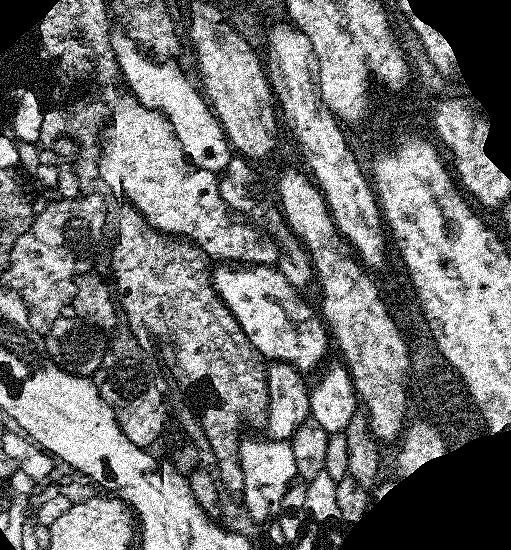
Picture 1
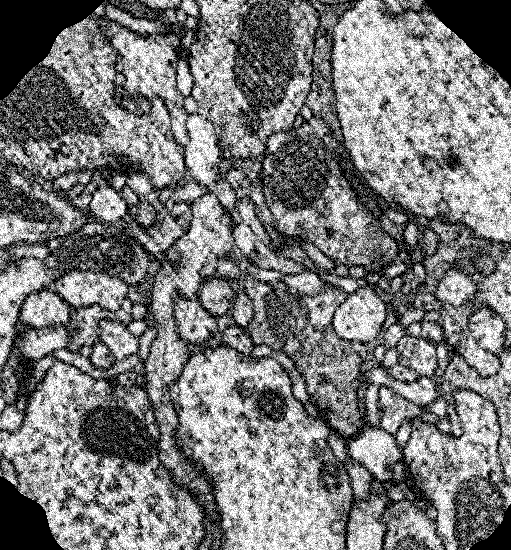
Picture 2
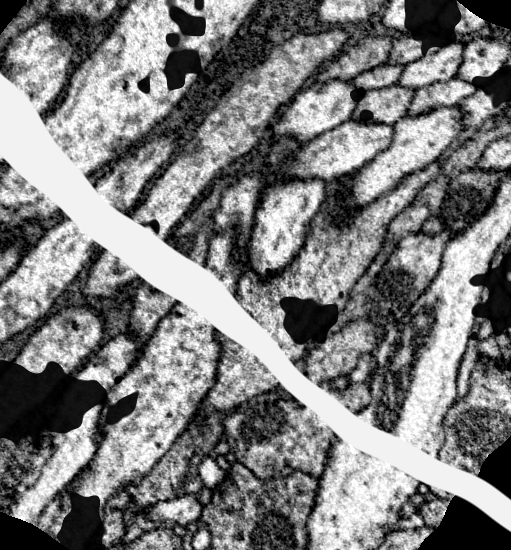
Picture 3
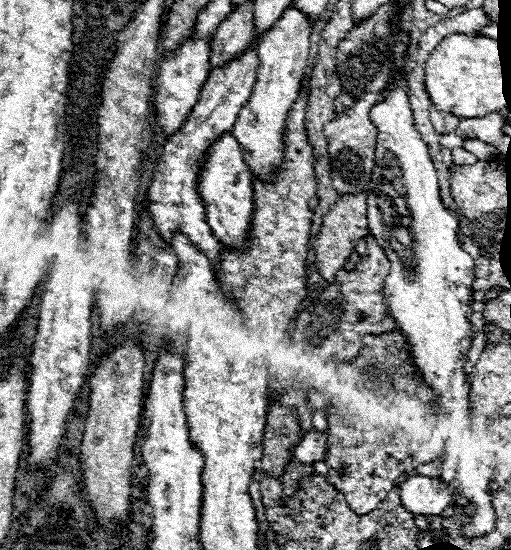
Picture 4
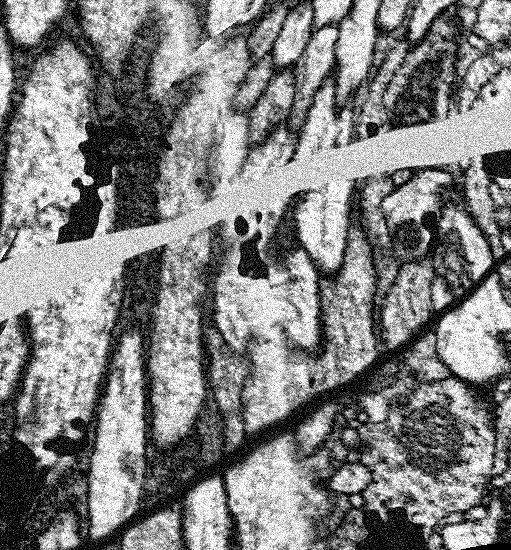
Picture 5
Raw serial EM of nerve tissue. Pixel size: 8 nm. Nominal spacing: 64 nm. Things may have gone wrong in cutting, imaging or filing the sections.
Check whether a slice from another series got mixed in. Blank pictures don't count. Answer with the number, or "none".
2

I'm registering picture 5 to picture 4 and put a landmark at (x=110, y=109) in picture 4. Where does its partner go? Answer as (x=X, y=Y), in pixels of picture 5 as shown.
(x=166, y=185)

